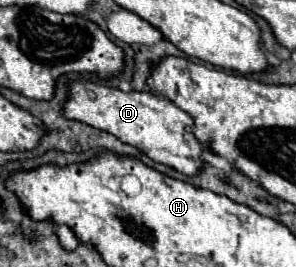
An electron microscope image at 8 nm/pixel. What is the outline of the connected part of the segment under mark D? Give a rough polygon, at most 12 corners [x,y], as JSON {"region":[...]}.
{"region":[[70,81],[64,117],[196,175],[186,115],[150,91]]}

